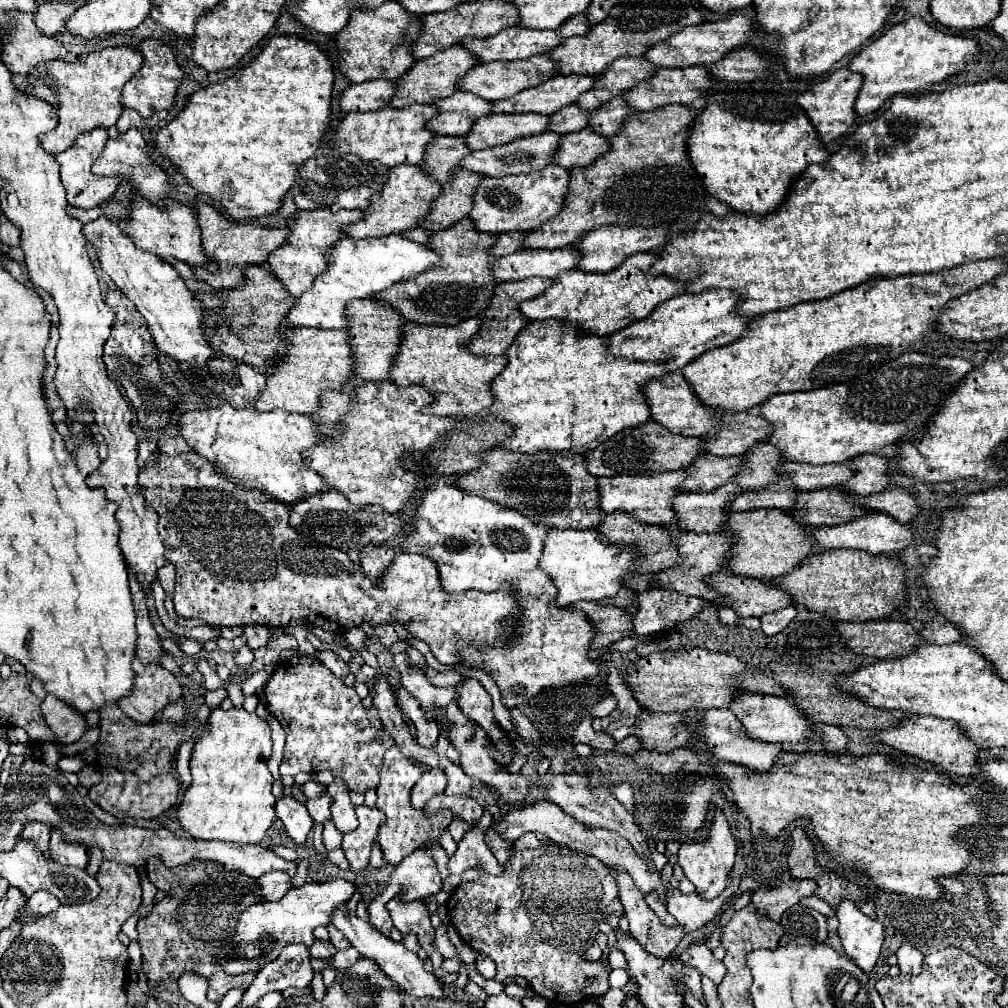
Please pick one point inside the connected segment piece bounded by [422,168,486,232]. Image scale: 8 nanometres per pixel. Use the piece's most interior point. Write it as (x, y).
(456, 201)

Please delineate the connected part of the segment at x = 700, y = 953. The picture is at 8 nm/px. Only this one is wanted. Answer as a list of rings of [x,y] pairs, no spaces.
[[[690,944],[684,948],[684,964],[696,968],[702,976],[708,976],[712,982],[720,984],[726,968],[720,960],[712,956],[712,952],[704,944]]]

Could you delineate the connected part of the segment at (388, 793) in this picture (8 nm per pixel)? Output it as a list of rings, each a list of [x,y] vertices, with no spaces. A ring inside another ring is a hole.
[[[392,746],[386,754],[384,754],[384,766],[380,772],[380,784],[376,788],[378,792],[378,800],[376,800],[376,808],[380,808],[386,814],[384,824],[380,826],[378,832],[378,844],[382,846],[384,852],[384,860],[390,864],[400,864],[402,856],[412,854],[414,850],[418,850],[420,846],[426,844],[428,838],[436,840],[440,836],[440,832],[452,822],[452,812],[450,810],[436,810],[432,814],[428,814],[426,810],[416,810],[410,802],[410,794],[412,794],[412,786],[416,784],[416,780],[424,774],[424,770],[420,768],[420,764],[412,762],[410,758],[406,758],[398,746]]]

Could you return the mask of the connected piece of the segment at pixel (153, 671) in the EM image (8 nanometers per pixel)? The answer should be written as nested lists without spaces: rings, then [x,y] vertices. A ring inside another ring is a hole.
[[[140,658],[132,660],[134,688],[128,696],[120,698],[118,708],[136,722],[148,724],[156,710],[164,708],[170,700],[182,696],[182,686],[176,676],[164,670],[160,664],[142,664]]]

